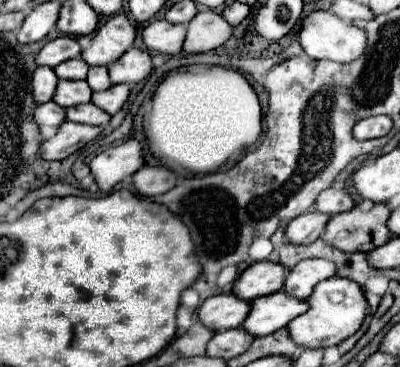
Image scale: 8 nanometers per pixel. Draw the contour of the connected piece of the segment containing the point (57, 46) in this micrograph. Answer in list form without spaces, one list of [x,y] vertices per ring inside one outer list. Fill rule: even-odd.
[[[58,36],[44,44],[44,48],[36,56],[36,64],[56,68],[60,62],[66,62],[78,56],[80,56],[78,40],[72,36]]]

